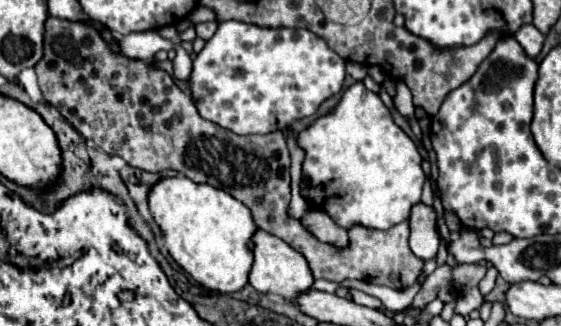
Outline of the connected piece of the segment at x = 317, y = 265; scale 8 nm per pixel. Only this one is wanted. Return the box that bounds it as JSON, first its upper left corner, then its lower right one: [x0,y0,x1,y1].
[34,16,424,290]

